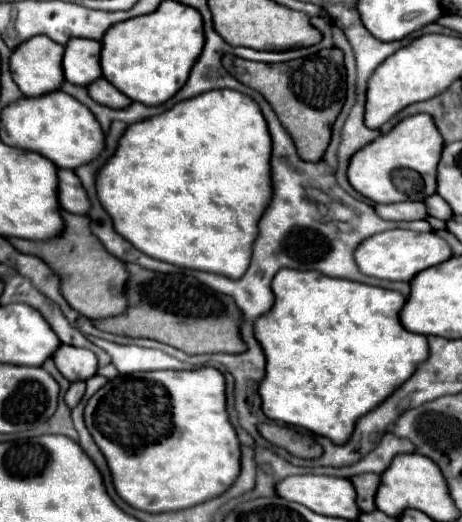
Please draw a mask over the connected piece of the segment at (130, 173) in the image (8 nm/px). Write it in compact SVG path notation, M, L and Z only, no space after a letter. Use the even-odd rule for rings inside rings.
M228 88L210 90L202 96L194 96L190 100L176 102L170 110L166 110L158 116L152 116L150 120L140 120L138 124L130 124L126 128L126 132L122 134L114 156L108 158L108 162L98 170L96 194L98 194L98 200L100 200L102 208L106 208L106 214L114 222L114 230L118 234L122 234L124 240L128 240L136 250L144 252L146 256L168 262L168 264L174 264L174 266L180 266L180 268L204 270L204 272L214 272L214 274L222 274L222 276L228 276L228 278L238 278L248 268L248 262L250 262L250 256L252 256L252 242L258 234L256 224L258 224L262 212L268 206L266 200L270 200L270 196L272 196L270 148L272 148L272 140L270 140L266 120L262 116L258 104L250 96L244 96L244 94L228 90Z

